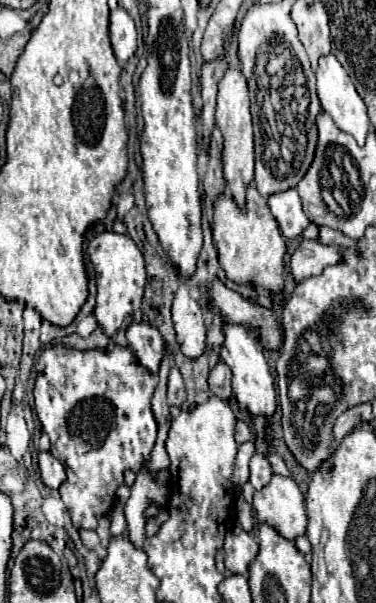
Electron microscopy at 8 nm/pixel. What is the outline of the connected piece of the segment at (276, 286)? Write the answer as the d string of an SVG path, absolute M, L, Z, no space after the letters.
M248 186L246 210L242 212L232 196L220 196L214 204L214 244L218 248L218 262L226 272L226 278L236 284L250 284L254 288L264 288L270 294L284 292L284 254L286 240L266 204L266 198L254 186Z

